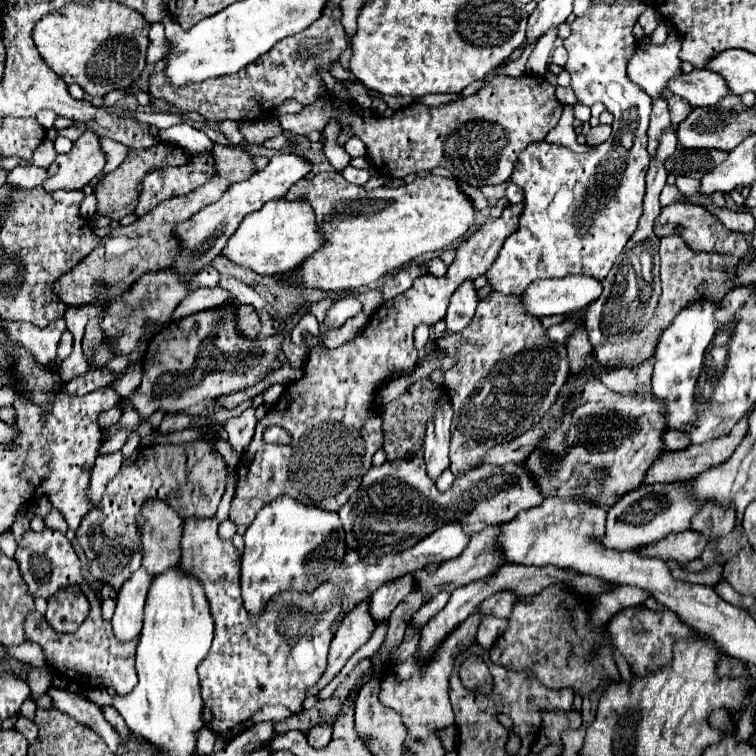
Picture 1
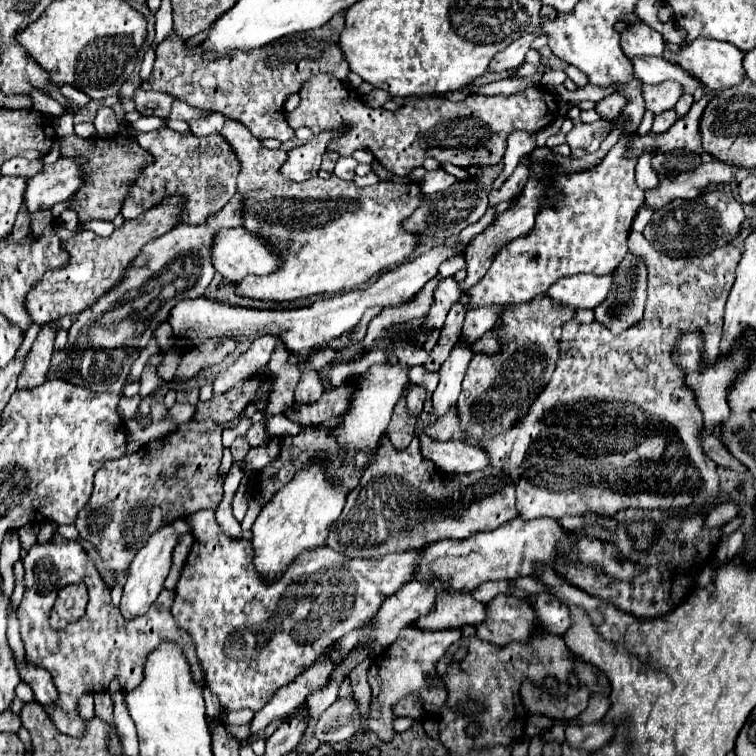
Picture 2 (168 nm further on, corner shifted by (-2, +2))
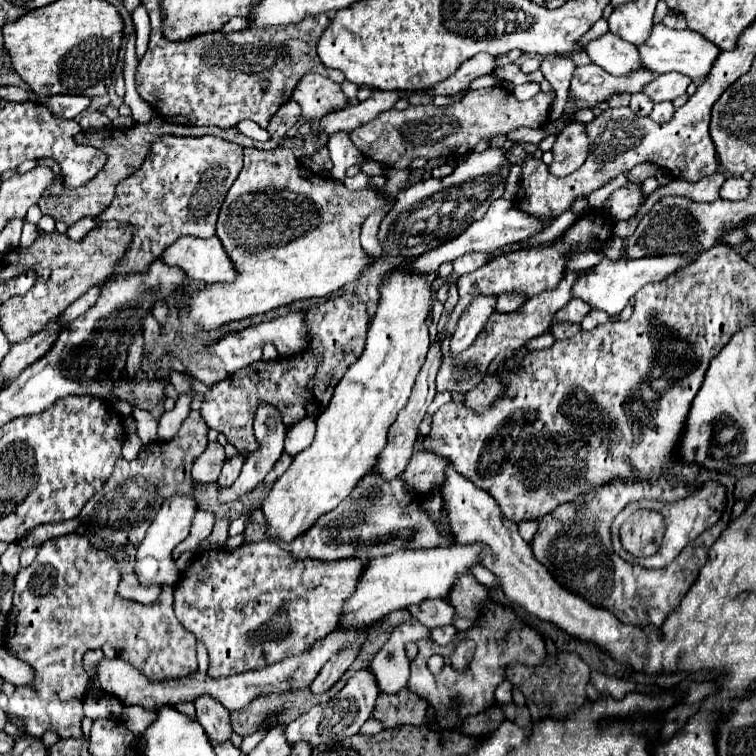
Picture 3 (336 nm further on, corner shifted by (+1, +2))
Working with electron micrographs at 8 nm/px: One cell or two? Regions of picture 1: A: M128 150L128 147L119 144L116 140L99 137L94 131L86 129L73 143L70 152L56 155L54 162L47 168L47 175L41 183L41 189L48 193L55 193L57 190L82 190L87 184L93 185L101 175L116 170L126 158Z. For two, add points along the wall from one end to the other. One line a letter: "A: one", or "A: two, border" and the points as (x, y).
A: two, border (99, 137), (98, 141), (105, 160), (101, 174)

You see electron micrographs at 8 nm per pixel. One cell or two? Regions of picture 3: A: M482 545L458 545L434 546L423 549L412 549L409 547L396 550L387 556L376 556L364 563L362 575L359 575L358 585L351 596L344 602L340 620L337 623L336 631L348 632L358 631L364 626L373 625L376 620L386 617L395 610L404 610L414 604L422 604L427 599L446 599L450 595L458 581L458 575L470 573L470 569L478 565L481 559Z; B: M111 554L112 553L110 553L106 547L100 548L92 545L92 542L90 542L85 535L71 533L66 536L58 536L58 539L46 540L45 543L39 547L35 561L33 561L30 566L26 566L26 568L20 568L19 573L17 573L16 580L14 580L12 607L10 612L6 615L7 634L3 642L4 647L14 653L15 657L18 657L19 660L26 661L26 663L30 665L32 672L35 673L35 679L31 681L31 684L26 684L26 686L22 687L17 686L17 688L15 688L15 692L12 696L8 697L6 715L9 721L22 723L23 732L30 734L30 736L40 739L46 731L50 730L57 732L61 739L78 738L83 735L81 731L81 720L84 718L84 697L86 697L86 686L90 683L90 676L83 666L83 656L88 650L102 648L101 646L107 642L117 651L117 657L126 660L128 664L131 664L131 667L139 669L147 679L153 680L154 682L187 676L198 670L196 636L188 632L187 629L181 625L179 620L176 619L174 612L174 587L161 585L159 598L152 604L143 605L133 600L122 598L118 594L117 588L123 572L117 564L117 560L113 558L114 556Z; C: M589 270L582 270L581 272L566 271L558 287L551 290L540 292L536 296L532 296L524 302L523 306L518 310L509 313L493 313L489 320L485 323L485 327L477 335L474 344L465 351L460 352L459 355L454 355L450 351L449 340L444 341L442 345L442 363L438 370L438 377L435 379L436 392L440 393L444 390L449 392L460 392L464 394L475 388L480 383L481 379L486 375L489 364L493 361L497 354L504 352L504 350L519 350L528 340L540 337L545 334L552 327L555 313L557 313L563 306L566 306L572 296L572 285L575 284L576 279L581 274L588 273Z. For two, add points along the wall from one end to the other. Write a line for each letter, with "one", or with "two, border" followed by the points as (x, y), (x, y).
A: one
B: one
C: one

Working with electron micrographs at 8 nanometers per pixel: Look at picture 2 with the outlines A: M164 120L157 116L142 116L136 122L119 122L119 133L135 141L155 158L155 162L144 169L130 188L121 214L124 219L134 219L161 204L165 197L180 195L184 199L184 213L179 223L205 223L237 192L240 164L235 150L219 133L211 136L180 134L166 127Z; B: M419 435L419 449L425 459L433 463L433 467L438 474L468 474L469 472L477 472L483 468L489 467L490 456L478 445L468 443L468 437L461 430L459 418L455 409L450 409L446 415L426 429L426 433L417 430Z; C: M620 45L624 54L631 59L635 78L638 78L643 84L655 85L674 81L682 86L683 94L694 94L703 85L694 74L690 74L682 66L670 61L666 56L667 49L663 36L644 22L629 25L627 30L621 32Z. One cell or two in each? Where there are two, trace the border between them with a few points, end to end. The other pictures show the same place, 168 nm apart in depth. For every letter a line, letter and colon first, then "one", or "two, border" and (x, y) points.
A: two, border (129, 123), (133, 129), (139, 131), (149, 131), (159, 129), (162, 126), (165, 127)
B: two, border (424, 433), (434, 440), (456, 439), (465, 441)
C: two, border (665, 56), (642, 55), (634, 56), (631, 59)

